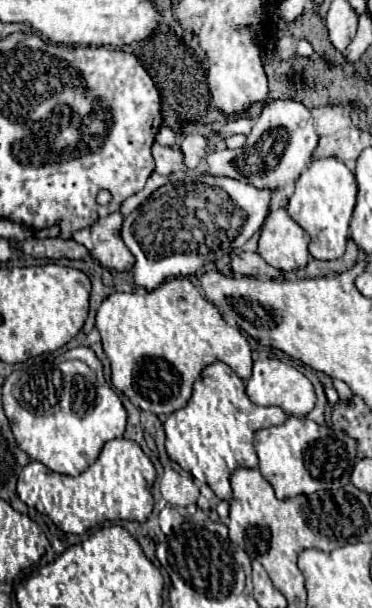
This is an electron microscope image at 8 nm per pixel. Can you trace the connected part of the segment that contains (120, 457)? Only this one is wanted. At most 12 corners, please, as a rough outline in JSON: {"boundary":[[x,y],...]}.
{"boundary":[[114,438],[80,476],[30,462],[18,496],[62,532],[144,522],[156,468]]}

